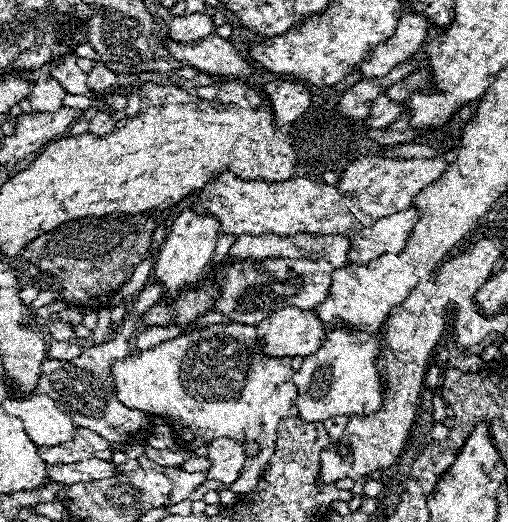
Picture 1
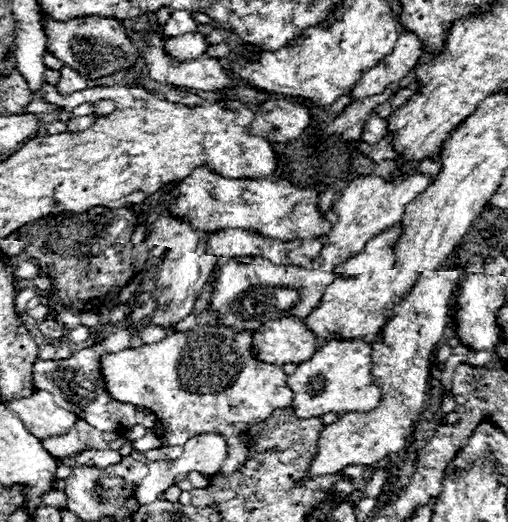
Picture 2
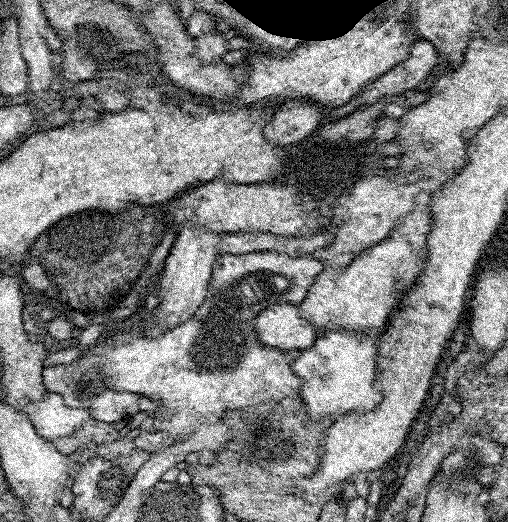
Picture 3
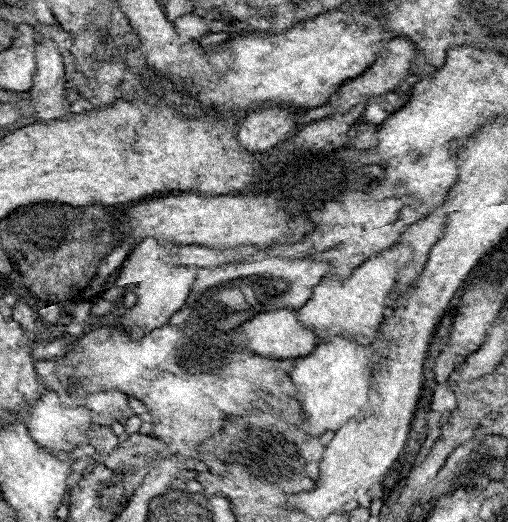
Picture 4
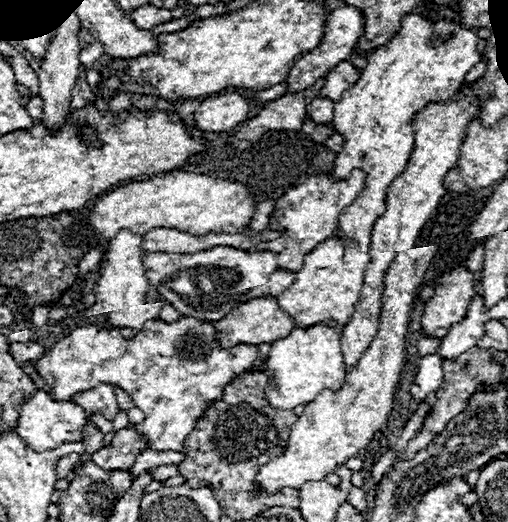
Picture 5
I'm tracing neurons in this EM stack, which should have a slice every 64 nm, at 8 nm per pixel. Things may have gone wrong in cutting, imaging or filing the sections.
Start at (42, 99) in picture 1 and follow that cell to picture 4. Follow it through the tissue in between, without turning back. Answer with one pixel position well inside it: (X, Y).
(14, 68)

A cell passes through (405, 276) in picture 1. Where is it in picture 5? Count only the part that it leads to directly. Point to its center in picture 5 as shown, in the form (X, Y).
(329, 295)

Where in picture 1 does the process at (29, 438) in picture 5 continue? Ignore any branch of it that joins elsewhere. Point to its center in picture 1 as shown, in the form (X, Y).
(47, 424)

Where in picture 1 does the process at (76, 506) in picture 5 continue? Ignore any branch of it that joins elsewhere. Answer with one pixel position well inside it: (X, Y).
(108, 505)

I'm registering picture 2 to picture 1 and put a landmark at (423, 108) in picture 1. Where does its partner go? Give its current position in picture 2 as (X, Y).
(416, 123)

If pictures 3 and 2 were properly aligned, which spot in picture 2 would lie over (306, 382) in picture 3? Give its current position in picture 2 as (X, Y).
(298, 393)

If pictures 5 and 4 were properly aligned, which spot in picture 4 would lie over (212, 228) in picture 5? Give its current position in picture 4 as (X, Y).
(236, 248)

